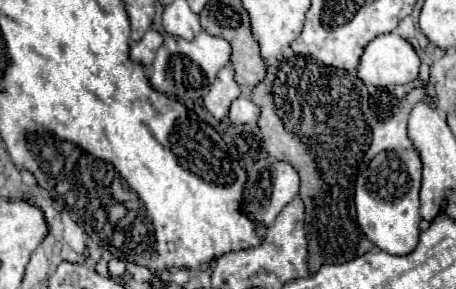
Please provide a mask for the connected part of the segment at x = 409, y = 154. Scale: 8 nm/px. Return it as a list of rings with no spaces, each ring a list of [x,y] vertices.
[[[431,84],[419,86],[401,100],[401,108],[393,118],[373,128],[371,146],[361,160],[357,180],[355,180],[355,206],[357,206],[357,222],[361,230],[383,252],[397,254],[397,256],[411,254],[417,248],[419,234],[421,234],[421,228],[419,228],[421,156],[417,154],[413,142],[409,142],[409,134],[407,134],[409,110],[413,110],[413,106],[421,102],[421,98],[429,98],[433,106],[437,106],[435,88]]]

